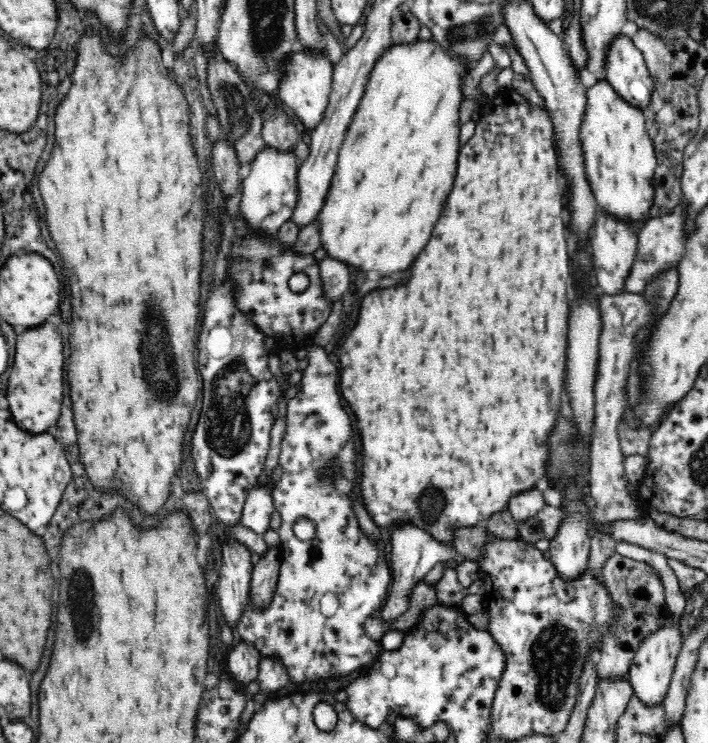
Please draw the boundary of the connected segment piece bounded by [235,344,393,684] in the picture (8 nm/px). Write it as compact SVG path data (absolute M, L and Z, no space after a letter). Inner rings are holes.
M309 344L307 349L308 365L303 370L303 378L300 381L301 386L298 386L296 390L290 390L290 385L287 382L283 388L285 394L290 394L290 400L287 403L287 412L285 420L287 422L285 433L281 442L281 450L279 454L279 464L282 467L283 473L277 483L275 483L272 489L272 497L274 497L274 508L280 513L281 526L278 528L280 542L280 572L278 572L279 580L274 592L272 602L266 610L259 610L255 608L250 600L246 601L246 608L240 616L238 624L235 626L237 640L242 642L248 642L252 644L264 657L278 657L282 661L282 665L286 667L288 675L290 675L290 681L296 682L296 684L308 682L316 682L318 680L324 680L327 678L348 676L354 670L358 670L361 667L369 665L380 654L378 648L378 642L370 639L364 631L364 623L369 617L377 615L377 613L383 608L387 597L389 596L389 588L392 583L392 571L388 564L388 554L386 554L386 546L384 541L374 541L370 539L360 527L360 522L356 518L354 508L352 507L352 500L354 500L354 492L356 492L356 484L358 484L358 468L356 468L356 462L358 462L358 452L356 452L356 437L354 433L354 424L350 420L350 412L340 403L340 396L338 395L338 383L339 383L339 370L328 359L328 354L324 351L324 348L314 344ZM298 518L310 518L314 525L316 525L316 536L312 540L298 540L292 532L292 524L298 520Z

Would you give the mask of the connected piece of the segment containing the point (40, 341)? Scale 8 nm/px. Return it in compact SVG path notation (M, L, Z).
M46 322L38 328L26 330L16 338L16 356L14 366L8 378L8 400L14 422L22 430L40 434L46 432L54 422L58 422L62 406L62 386L64 386L64 344L60 332L54 324Z

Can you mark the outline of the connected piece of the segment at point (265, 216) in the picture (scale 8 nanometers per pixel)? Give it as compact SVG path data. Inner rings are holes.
M265 148L260 150L250 164L250 174L243 180L240 215L248 223L255 236L274 236L280 226L290 220L294 206L298 202L298 170L294 151L280 152L278 149Z

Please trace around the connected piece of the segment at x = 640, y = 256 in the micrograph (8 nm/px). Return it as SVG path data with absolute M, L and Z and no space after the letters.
M682 199L672 210L671 213L663 217L650 218L646 224L642 225L637 232L636 258L632 264L632 270L626 278L624 292L640 294L647 286L649 281L656 273L666 269L671 269L672 265L678 264L685 253L685 229L686 226L686 203Z

